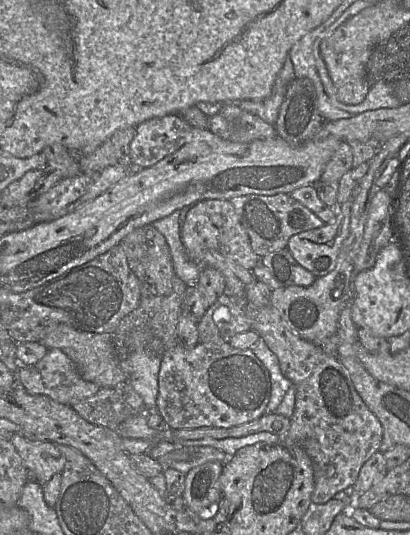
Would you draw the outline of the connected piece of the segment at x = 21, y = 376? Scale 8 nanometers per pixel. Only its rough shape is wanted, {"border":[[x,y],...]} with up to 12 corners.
{"border":[[59,349],[21,366],[17,381],[31,395],[69,406],[100,388],[84,380]]}

